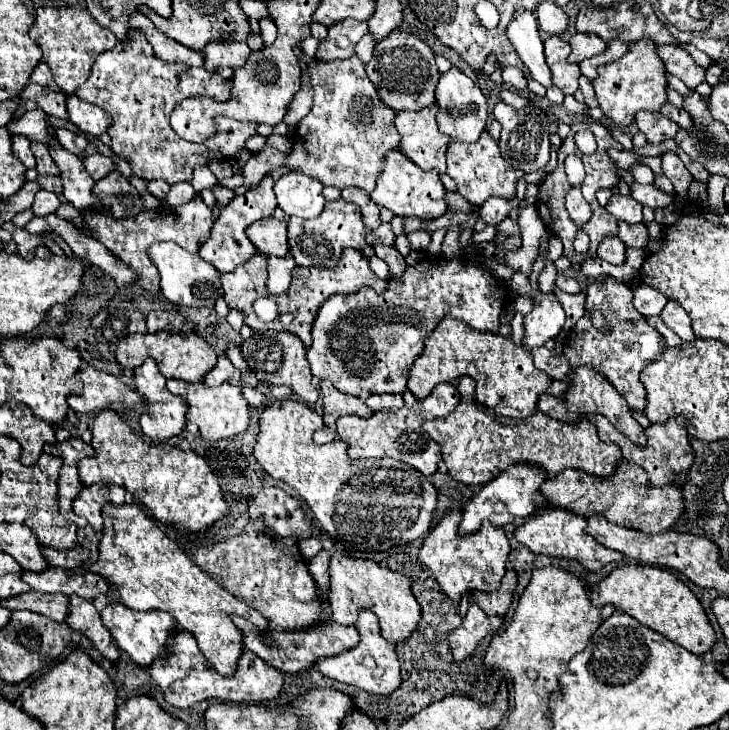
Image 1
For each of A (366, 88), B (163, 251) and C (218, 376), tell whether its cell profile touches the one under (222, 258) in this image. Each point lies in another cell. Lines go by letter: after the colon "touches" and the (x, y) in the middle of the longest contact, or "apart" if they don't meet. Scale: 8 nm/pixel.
A: touches (261, 179)
B: touches (209, 262)
C: apart

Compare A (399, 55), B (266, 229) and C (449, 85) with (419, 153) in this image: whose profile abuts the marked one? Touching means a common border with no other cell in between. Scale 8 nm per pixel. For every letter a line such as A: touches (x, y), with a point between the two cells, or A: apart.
A: touches (417, 109)
B: apart
C: touches (438, 124)

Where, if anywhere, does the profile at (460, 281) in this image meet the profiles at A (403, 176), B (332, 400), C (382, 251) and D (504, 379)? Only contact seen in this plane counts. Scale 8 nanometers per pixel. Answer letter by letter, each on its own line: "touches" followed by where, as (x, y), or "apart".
A: apart
B: touches (341, 391)
C: touches (401, 275)
D: touches (434, 328)

